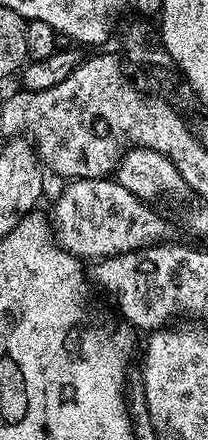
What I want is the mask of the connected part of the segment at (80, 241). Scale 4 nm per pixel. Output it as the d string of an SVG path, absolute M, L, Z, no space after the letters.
M76 178L59 195L53 215L53 232L63 249L85 261L125 254L147 245L171 243L176 240L175 229L148 202L121 187L118 180Z

